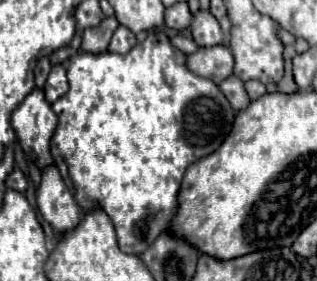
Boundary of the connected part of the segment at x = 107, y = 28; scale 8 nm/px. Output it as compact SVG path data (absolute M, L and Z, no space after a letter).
M114 16L104 18L104 22L96 28L86 28L82 32L82 50L90 54L104 54L108 50L110 38L116 28L118 28L118 20Z

